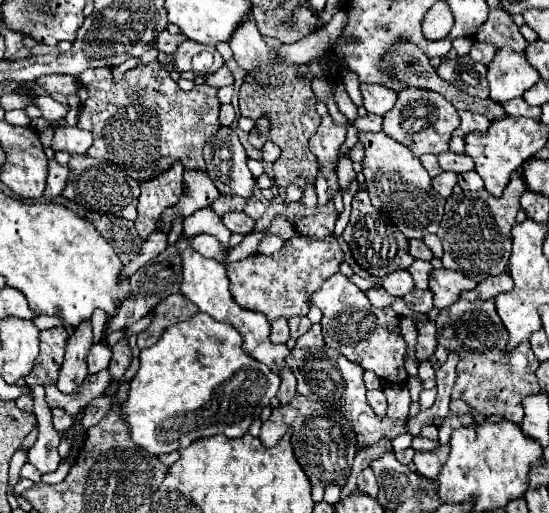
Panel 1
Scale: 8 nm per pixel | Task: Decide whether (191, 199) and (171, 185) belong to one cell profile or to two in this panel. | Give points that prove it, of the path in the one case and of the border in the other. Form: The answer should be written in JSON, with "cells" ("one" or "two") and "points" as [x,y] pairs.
{"cells":"two","points":[[156,231],[156,224],[159,222],[160,216],[170,206],[176,204],[181,193],[184,191],[183,175],[185,170]]}

